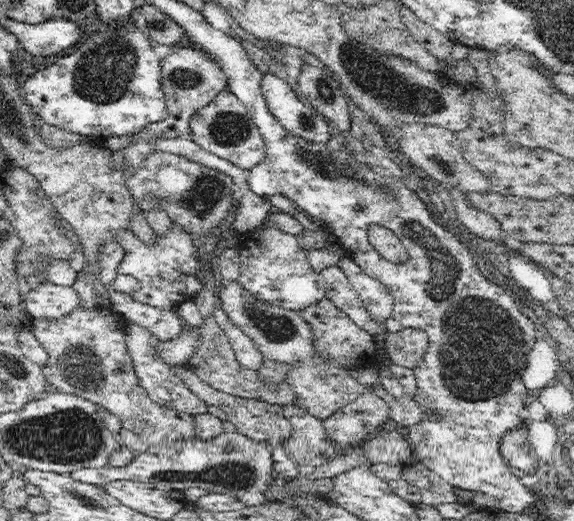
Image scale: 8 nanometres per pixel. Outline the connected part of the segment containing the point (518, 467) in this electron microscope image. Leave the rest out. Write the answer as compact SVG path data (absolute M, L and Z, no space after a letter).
M523 425L502 435L499 451L513 476L519 479L538 470L538 458L528 446L526 427Z

